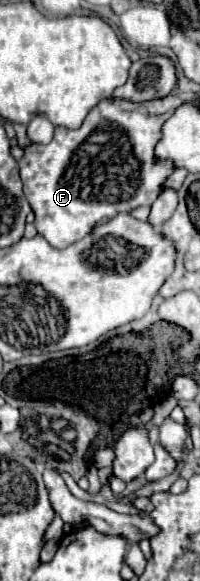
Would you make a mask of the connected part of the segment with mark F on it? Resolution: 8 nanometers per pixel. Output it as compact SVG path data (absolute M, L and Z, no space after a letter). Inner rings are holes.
M167 95L157 101L131 103L105 99L89 111L83 125L75 131L57 127L49 145L29 145L19 169L23 173L23 191L35 213L35 227L53 247L63 249L73 241L83 239L95 225L107 223L117 213L127 213L139 205L151 205L163 189L163 181L173 173L171 161L155 161L153 149L161 139L161 125L167 121L177 105L183 101L175 95Z

